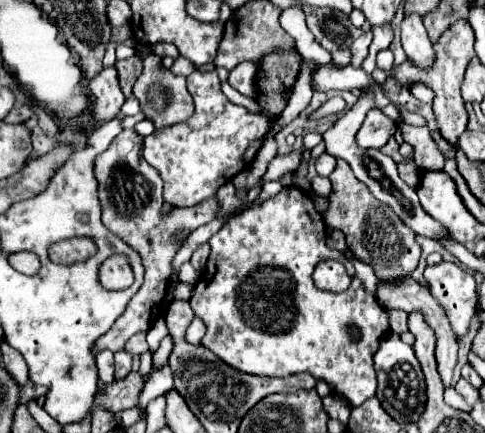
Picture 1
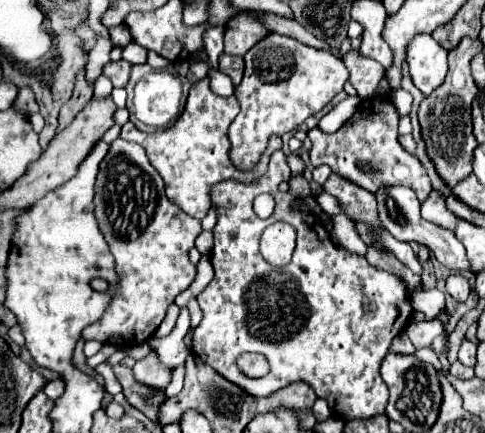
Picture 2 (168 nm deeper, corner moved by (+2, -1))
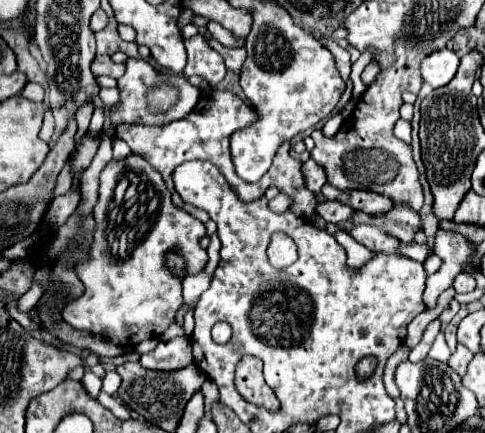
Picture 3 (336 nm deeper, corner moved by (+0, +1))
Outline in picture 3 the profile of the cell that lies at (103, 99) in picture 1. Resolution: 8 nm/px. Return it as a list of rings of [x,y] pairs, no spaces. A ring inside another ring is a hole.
[[[83,136],[83,144],[77,148],[75,152],[75,158],[73,158],[73,172],[81,170],[81,168],[87,168],[97,152],[97,146],[99,146],[99,140],[93,140],[89,136]]]

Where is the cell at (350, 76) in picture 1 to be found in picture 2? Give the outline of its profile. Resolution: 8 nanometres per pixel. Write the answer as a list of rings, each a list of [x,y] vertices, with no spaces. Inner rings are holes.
[[[271,32],[245,54],[245,74],[235,88],[241,112],[229,126],[233,164],[237,168],[255,166],[267,146],[269,134],[281,136],[303,124],[305,118],[327,106],[343,90],[347,80],[349,70],[339,56]]]

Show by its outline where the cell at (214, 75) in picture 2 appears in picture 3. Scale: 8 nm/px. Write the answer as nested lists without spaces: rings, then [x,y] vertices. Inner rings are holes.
[[[199,34],[185,40],[185,48],[187,48],[185,76],[189,78],[189,76],[197,74],[197,76],[205,78],[211,86],[217,86],[225,76],[223,58]]]

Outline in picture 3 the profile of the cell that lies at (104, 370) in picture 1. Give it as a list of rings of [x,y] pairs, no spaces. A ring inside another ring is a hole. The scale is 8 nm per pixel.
[[[107,372],[105,380],[103,380],[103,392],[107,394],[115,394],[121,386],[121,376],[117,372]]]

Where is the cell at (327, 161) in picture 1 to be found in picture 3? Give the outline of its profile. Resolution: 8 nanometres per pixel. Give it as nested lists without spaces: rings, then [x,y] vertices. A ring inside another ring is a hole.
[[[307,160],[307,162],[303,162],[303,178],[305,178],[305,186],[311,190],[311,192],[319,192],[321,190],[321,186],[325,184],[325,172],[323,172],[323,168],[319,166],[319,164],[315,164],[315,160]]]

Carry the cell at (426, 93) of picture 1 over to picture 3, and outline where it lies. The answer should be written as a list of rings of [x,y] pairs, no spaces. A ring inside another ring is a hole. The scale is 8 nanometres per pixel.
[[[439,50],[427,56],[427,60],[423,60],[421,76],[433,88],[441,88],[453,80],[457,66],[459,66],[459,56],[455,56],[455,52]]]

